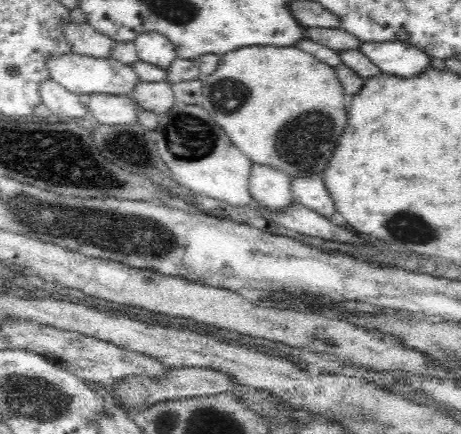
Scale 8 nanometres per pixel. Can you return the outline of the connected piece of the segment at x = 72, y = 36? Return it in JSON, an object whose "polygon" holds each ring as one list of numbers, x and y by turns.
{"polygon":[[68,23,62,27,64,39,70,43,72,53,86,55,94,59,110,59,110,51,114,49,114,39,98,33,88,23]]}

